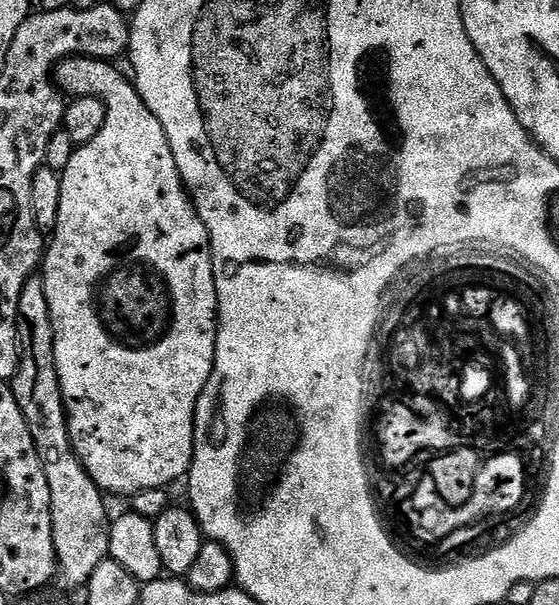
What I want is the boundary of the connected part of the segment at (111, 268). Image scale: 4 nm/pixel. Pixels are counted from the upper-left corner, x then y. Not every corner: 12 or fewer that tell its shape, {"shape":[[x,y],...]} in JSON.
{"shape":[[129,76],[40,276],[72,447],[103,494],[190,472],[210,236]]}

